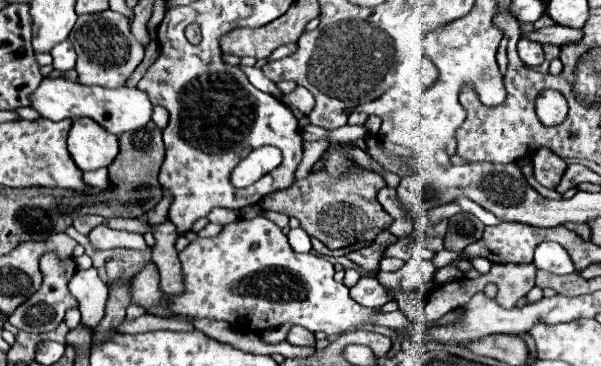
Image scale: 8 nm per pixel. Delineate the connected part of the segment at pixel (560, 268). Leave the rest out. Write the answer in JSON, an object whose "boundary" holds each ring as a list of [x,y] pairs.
{"boundary":[[[555,242],[539,244],[537,250],[535,250],[533,264],[539,270],[547,270],[551,274],[571,274],[571,272],[575,272],[569,254],[565,252],[565,248],[561,244],[555,244]]]}

